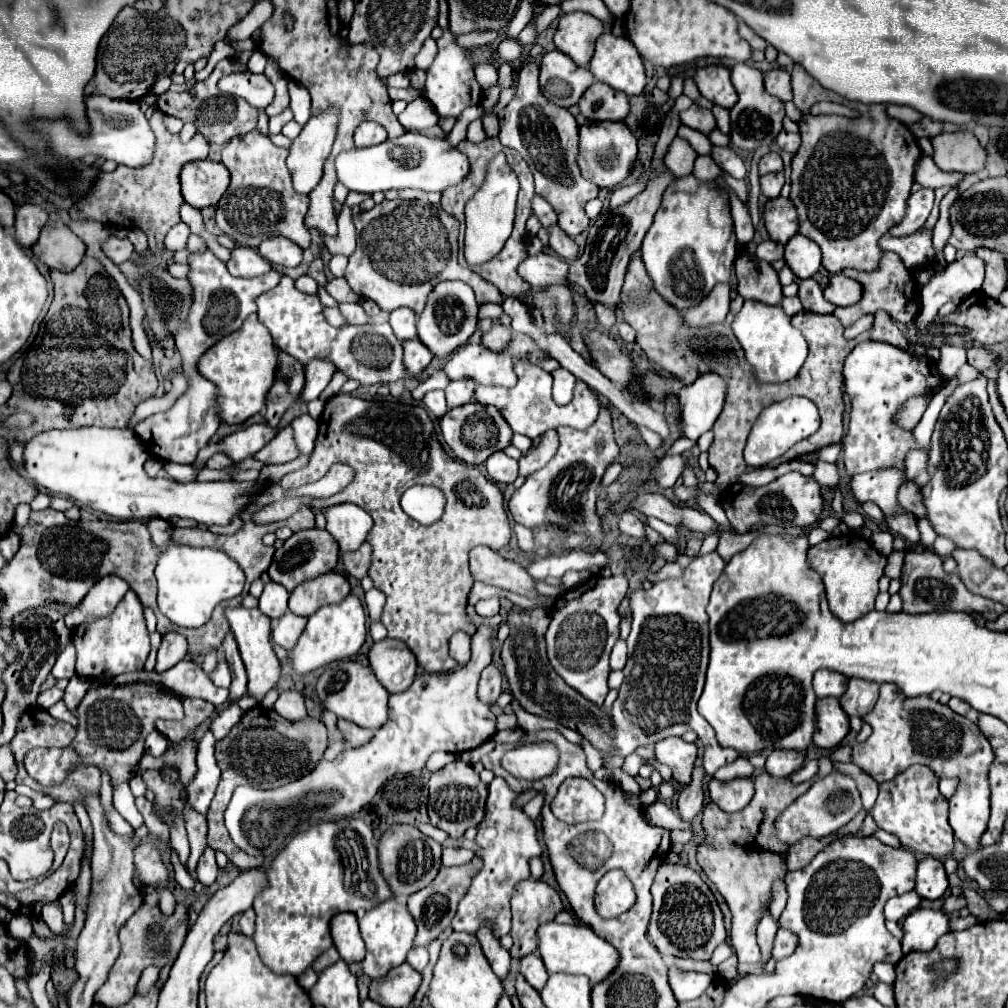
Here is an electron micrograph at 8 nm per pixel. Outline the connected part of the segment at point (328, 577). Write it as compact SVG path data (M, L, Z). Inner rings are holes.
M327 572L299 584L289 596L289 610L297 616L311 616L321 606L339 604L349 590L349 582L343 574Z

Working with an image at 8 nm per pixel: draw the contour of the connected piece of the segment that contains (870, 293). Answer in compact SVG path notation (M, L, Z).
M885 252L881 256L881 264L879 264L877 272L857 272L855 268L849 268L843 274L849 276L849 278L859 280L861 286L863 286L863 298L857 304L837 308L833 312L841 320L841 324L845 328L855 324L861 316L875 314L877 310L885 310L891 316L891 320L901 322L901 324L909 324L917 316L917 312L919 312L919 290L917 290L917 286L913 282L911 272L905 268L905 264L901 264L901 258L895 252Z

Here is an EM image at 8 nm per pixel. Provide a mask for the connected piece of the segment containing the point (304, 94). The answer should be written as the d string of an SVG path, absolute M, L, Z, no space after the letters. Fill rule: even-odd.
M289 78L289 96L291 96L291 110L293 110L295 122L305 124L311 118L311 98L309 98L309 92L297 80Z

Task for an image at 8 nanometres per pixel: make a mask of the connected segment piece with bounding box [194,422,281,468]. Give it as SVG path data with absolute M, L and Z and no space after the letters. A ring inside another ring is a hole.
M251 424L245 430L237 430L229 436L225 436L221 442L217 444L209 444L207 448L203 448L199 452L199 458L195 460L194 465L198 468L203 467L207 454L215 454L215 452L223 452L227 456L231 456L235 462L241 462L249 456L253 456L255 452L259 452L269 440L273 440L273 436L279 432L281 428L269 428L269 424Z

